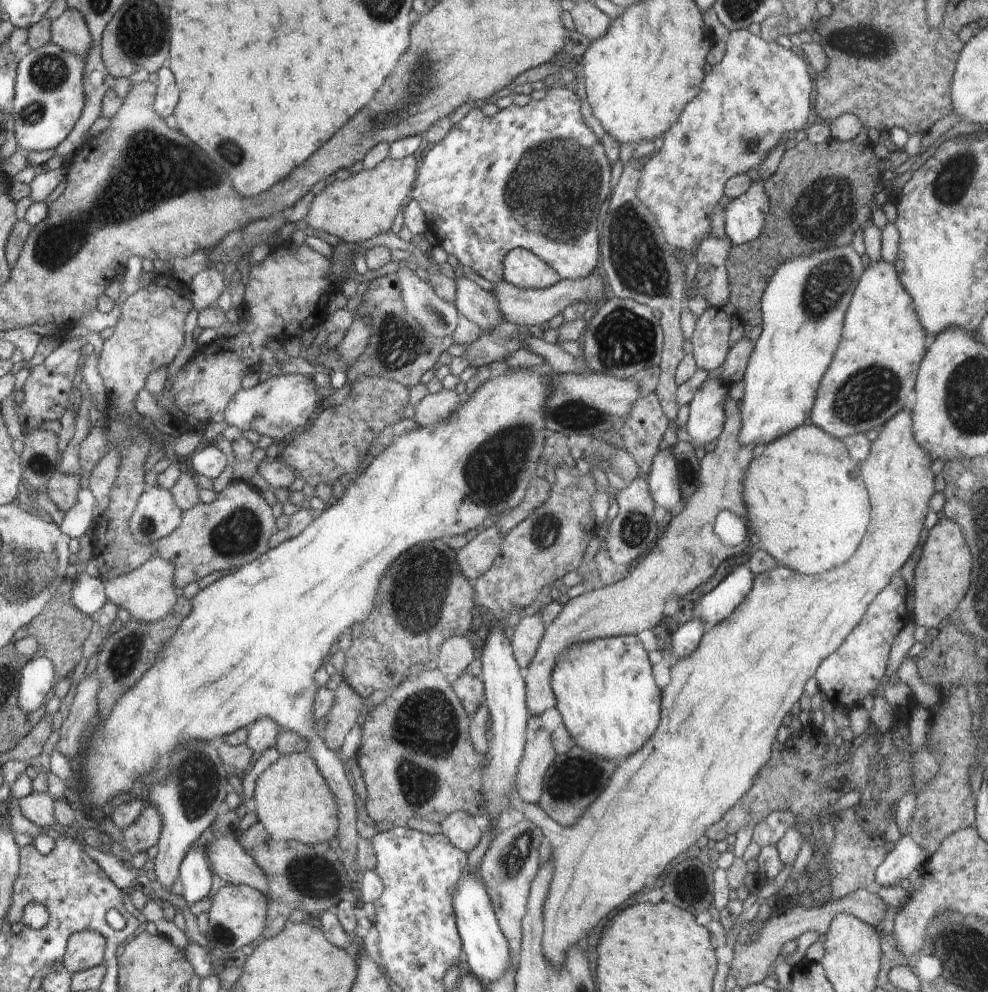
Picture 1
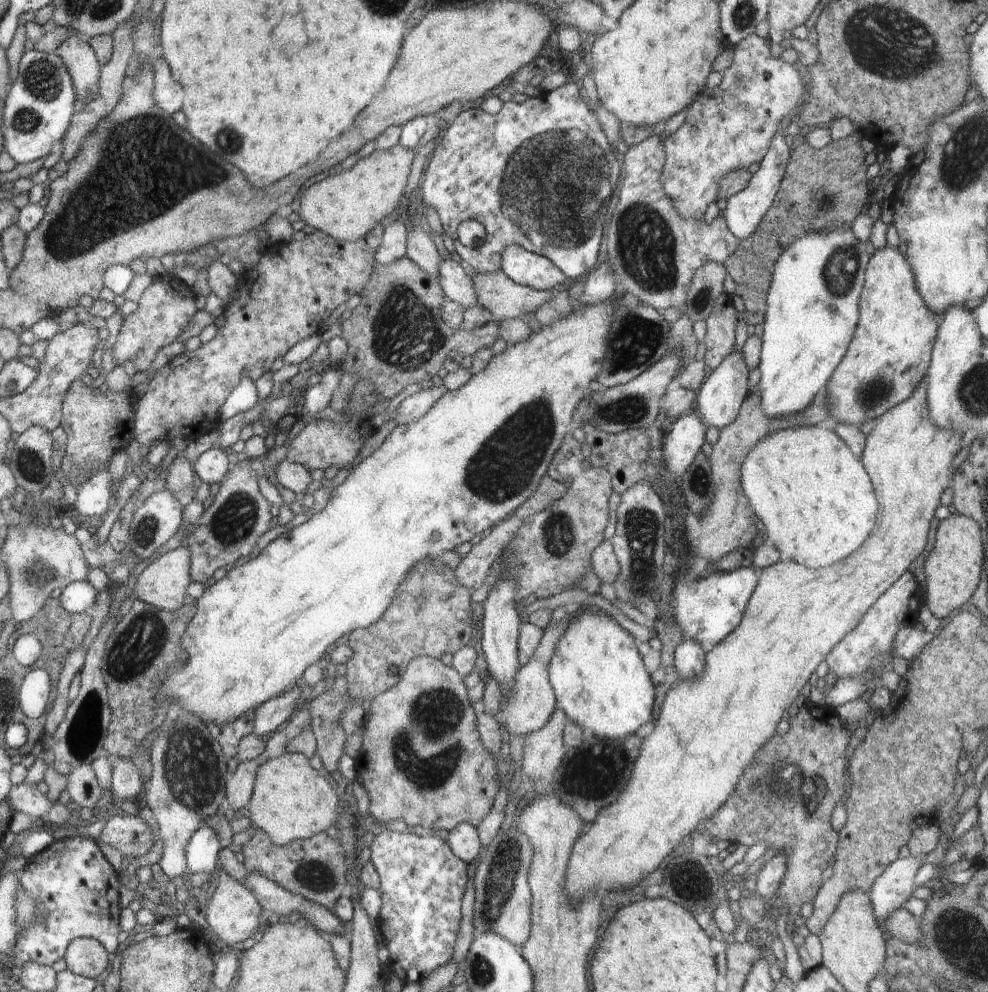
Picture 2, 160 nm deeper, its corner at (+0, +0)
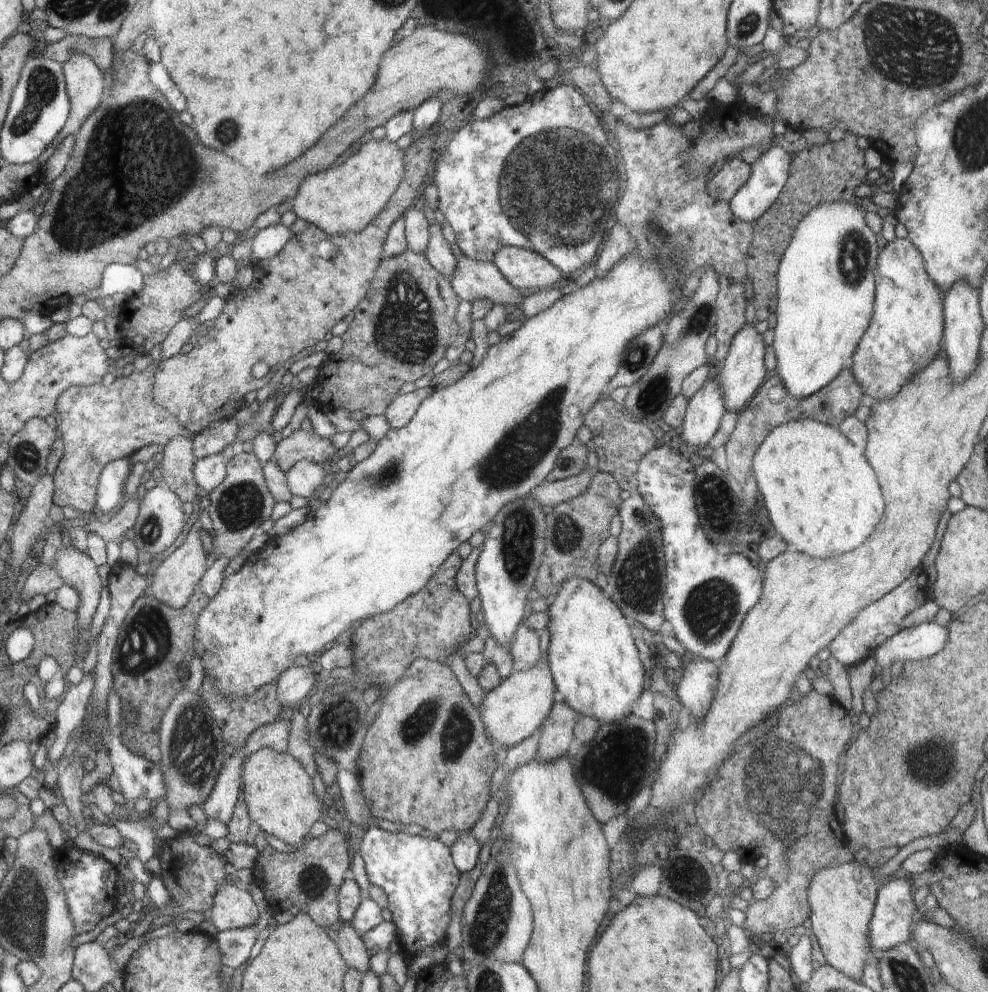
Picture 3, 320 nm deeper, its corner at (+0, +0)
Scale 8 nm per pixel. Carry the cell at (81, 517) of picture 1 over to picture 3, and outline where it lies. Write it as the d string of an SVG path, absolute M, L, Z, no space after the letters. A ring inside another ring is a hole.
M129 457L108 463L99 479L97 515L113 512L125 500L125 483L132 471Z

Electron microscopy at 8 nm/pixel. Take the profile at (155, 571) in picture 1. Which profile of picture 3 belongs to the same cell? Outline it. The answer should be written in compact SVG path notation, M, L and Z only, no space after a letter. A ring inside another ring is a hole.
M203 494L203 499L196 507L196 521L188 531L187 538L184 542L179 542L177 546L173 547L165 555L162 556L162 562L154 575L152 576L152 584L147 590L147 594L154 596L160 602L167 604L175 609L181 609L186 606L186 600L192 596L194 586L202 580L208 564L206 564L206 552L202 548L200 542L200 511L207 510L209 507L208 496Z

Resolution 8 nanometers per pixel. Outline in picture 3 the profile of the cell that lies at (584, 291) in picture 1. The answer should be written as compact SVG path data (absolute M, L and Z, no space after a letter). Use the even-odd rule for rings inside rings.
M466 255L457 260L451 285L460 300L471 303L476 299L490 299L493 304L503 304L509 311L520 307L526 295L514 288L493 262L468 258Z

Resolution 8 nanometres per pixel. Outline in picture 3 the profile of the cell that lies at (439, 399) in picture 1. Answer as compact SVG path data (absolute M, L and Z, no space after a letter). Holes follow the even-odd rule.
M424 387L394 397L384 414L391 428L404 428L414 416L415 410L422 404L422 401L433 392L433 388Z

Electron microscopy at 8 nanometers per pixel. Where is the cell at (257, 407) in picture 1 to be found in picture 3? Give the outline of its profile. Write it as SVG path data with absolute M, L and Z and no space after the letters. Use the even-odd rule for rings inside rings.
M234 419L219 420L198 433L193 439L193 458L195 461L212 455L220 455L228 444L234 442L238 426Z

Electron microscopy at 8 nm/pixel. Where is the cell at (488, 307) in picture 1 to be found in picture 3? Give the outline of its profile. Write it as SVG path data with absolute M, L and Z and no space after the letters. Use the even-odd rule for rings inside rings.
M435 220L429 225L429 231L429 243L424 255L438 272L441 272L446 278L451 280L457 265L457 260L450 248L451 244L444 239L438 221Z

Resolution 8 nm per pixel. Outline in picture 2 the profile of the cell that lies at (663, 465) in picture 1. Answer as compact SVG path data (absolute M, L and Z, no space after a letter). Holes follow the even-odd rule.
M695 409L681 415L664 438L662 455L666 469L670 468L674 474L682 474L700 452L708 428Z

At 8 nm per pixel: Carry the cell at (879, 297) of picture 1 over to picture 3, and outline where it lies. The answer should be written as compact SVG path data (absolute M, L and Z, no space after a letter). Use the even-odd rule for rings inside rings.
M907 237L896 238L879 250L877 258L876 304L872 322L858 343L851 366L855 379L864 389L865 402L892 398L912 377L923 371L938 356L943 342L945 327L943 300L945 292L928 276L921 252Z

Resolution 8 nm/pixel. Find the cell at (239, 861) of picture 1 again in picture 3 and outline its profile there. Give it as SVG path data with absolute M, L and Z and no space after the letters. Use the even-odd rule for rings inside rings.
M340 921L335 928L339 931L336 944L340 948L340 951L343 952L343 957L347 965L364 975L372 970L370 968L371 954L366 950L363 940L350 926L350 923Z

